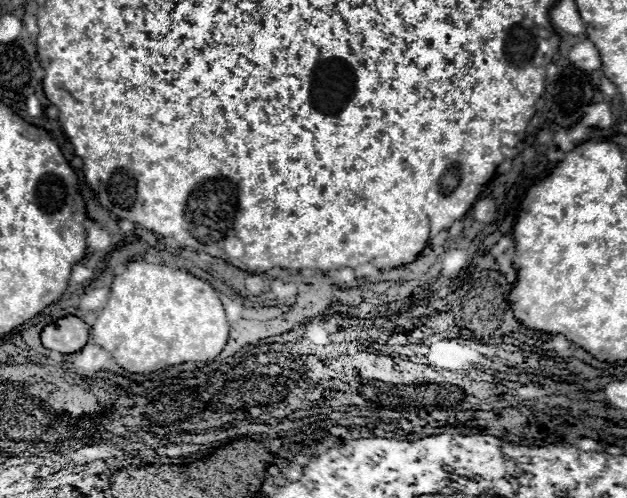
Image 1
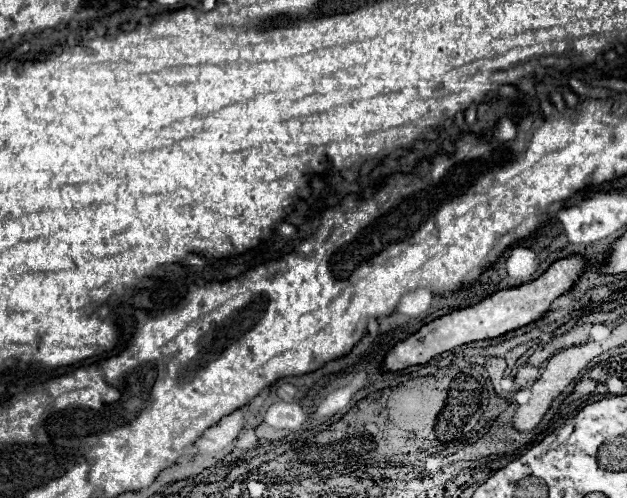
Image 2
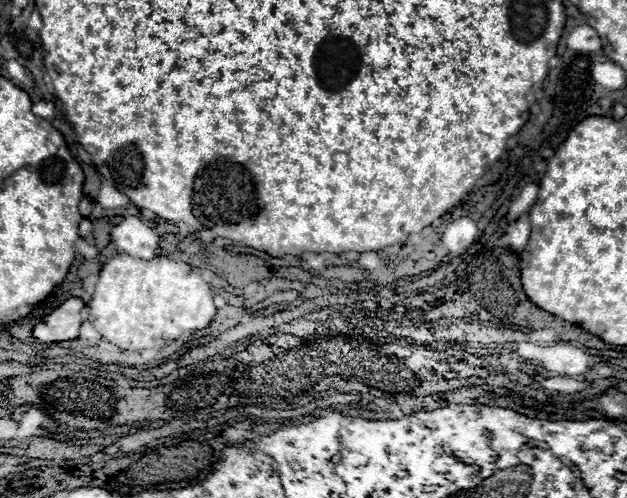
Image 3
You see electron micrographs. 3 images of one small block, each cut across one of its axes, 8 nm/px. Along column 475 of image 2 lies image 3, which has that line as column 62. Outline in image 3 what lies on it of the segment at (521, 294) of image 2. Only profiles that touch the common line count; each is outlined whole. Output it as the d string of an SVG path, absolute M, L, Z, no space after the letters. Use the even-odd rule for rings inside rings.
M80 298L66 300L60 308L56 308L52 314L48 314L38 326L34 326L32 334L40 342L64 342L78 338L80 332L80 310L84 308L84 302Z

